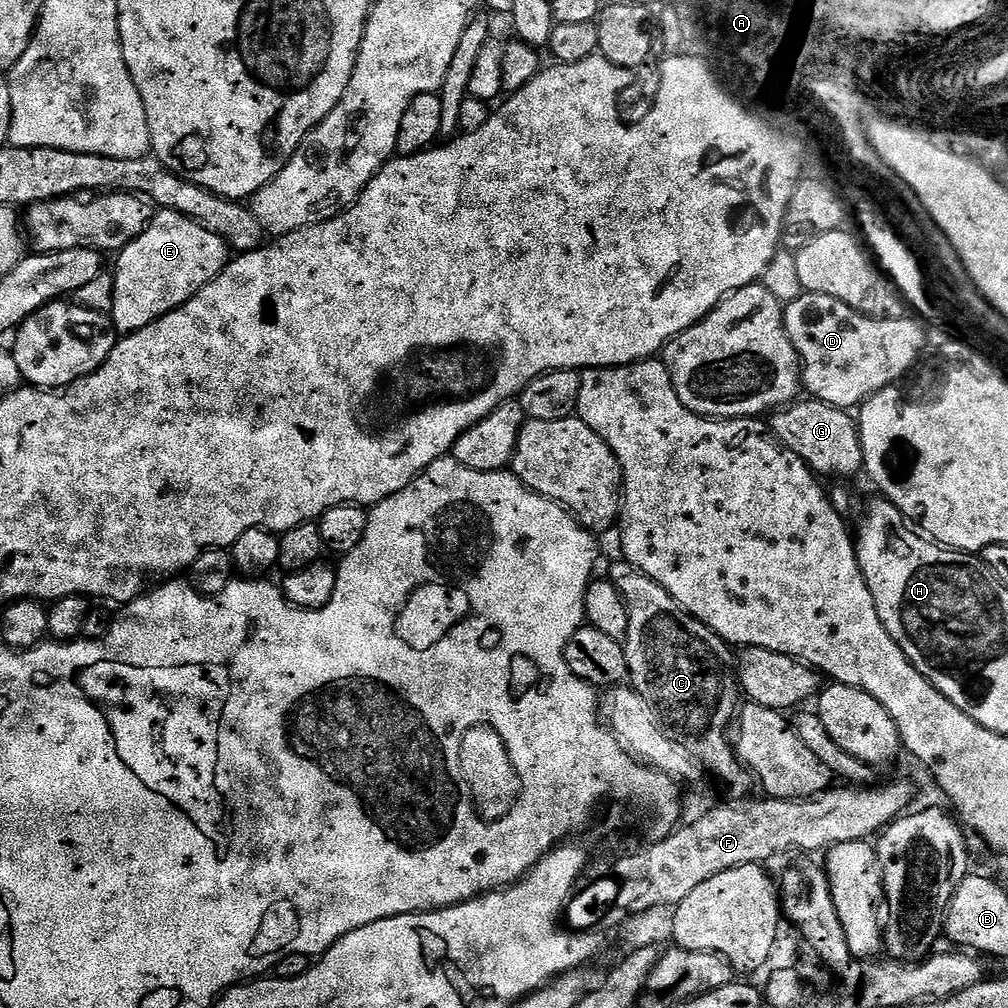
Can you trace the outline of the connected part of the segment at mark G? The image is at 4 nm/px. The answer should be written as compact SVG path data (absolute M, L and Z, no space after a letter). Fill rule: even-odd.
M800 398L771 413L770 432L781 444L794 450L794 454L798 454L817 477L856 476L864 472L860 425L851 411L835 408L815 398Z

